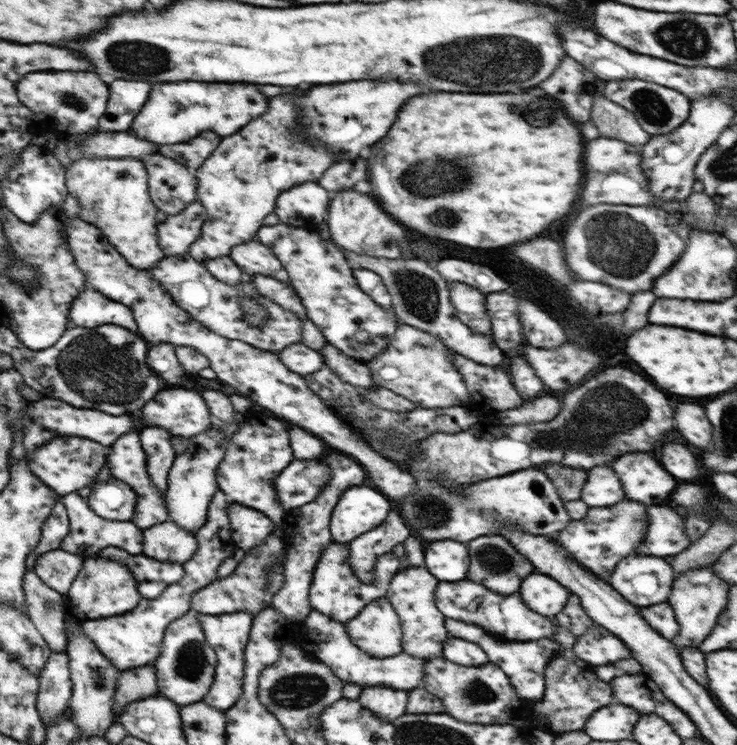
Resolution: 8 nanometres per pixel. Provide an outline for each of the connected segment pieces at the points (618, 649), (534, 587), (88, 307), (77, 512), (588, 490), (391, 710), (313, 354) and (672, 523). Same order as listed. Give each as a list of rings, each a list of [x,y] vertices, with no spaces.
[[[592,625],[583,635],[577,637],[572,651],[593,666],[614,663],[633,656],[632,650],[618,636],[600,625]]]
[[[532,572],[519,588],[522,602],[542,616],[553,618],[568,602],[570,592],[557,580],[545,574]]]
[[[86,288],[70,304],[71,326],[101,327],[103,324],[115,324],[137,333],[137,321],[133,309],[121,301],[110,300],[97,289]]]
[[[78,492],[64,495],[62,504],[64,504],[69,518],[69,533],[62,539],[60,550],[77,554],[83,558],[96,556],[106,547],[120,548],[131,555],[137,555],[144,551],[144,530],[138,528],[138,525],[132,521],[119,522],[98,516],[88,503],[87,498],[78,495]]]
[[[596,466],[587,471],[588,481],[582,488],[581,500],[589,507],[609,507],[622,501],[624,489],[610,466]]]
[[[368,686],[363,688],[358,701],[364,708],[370,709],[376,717],[390,722],[406,714],[408,691]]]
[[[300,343],[284,348],[278,356],[290,372],[303,377],[325,367],[325,361],[320,351],[313,350]]]
[[[662,506],[647,508],[650,528],[642,548],[638,548],[636,554],[654,554],[669,559],[692,544],[686,536],[682,516],[676,510]]]

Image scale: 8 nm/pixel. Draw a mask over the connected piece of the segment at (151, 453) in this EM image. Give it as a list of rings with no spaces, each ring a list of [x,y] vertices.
[[[150,426],[142,430],[141,443],[148,453],[148,474],[160,491],[167,491],[167,477],[177,457],[172,444],[172,435],[164,428]]]

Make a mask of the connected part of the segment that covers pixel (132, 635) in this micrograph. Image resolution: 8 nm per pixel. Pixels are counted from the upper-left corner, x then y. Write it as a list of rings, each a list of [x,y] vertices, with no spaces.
[[[219,490],[212,496],[206,523],[194,532],[194,537],[198,541],[198,550],[188,562],[182,565],[186,570],[182,580],[166,587],[157,599],[143,599],[136,608],[124,615],[98,620],[88,619],[83,622],[82,631],[109,657],[110,663],[117,665],[123,671],[152,665],[154,660],[160,656],[163,638],[168,633],[169,625],[174,620],[181,619],[181,616],[190,610],[194,593],[217,579],[218,567],[224,562],[224,558],[230,556],[237,548],[236,543],[232,540],[230,521],[226,513],[227,506],[228,497],[224,492]]]

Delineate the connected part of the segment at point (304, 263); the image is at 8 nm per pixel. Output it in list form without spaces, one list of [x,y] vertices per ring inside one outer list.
[[[284,223],[262,225],[256,240],[270,248],[288,273],[290,285],[301,298],[306,315],[322,331],[327,344],[341,354],[359,362],[377,359],[394,338],[400,320],[395,312],[376,304],[358,285],[344,252],[332,240],[308,232],[304,227],[292,228]]]

